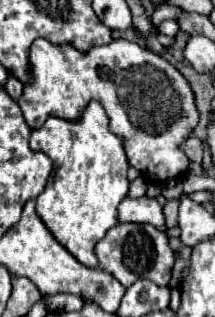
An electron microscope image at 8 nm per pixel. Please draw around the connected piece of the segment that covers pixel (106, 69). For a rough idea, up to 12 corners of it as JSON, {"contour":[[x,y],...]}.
{"contour":[[37,38],[17,102],[31,128],[99,100],[149,182],[185,174],[187,80],[125,38]]}

